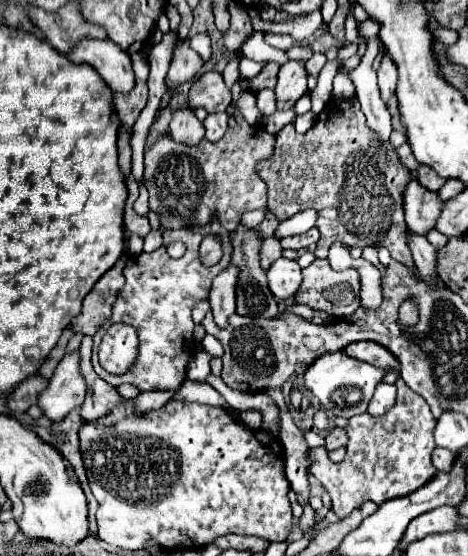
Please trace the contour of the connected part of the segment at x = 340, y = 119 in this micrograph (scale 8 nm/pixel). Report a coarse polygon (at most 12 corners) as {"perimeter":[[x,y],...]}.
{"perimeter":[[356,99],[294,123],[258,165],[280,221],[316,209],[334,241],[414,265],[402,189]]}

